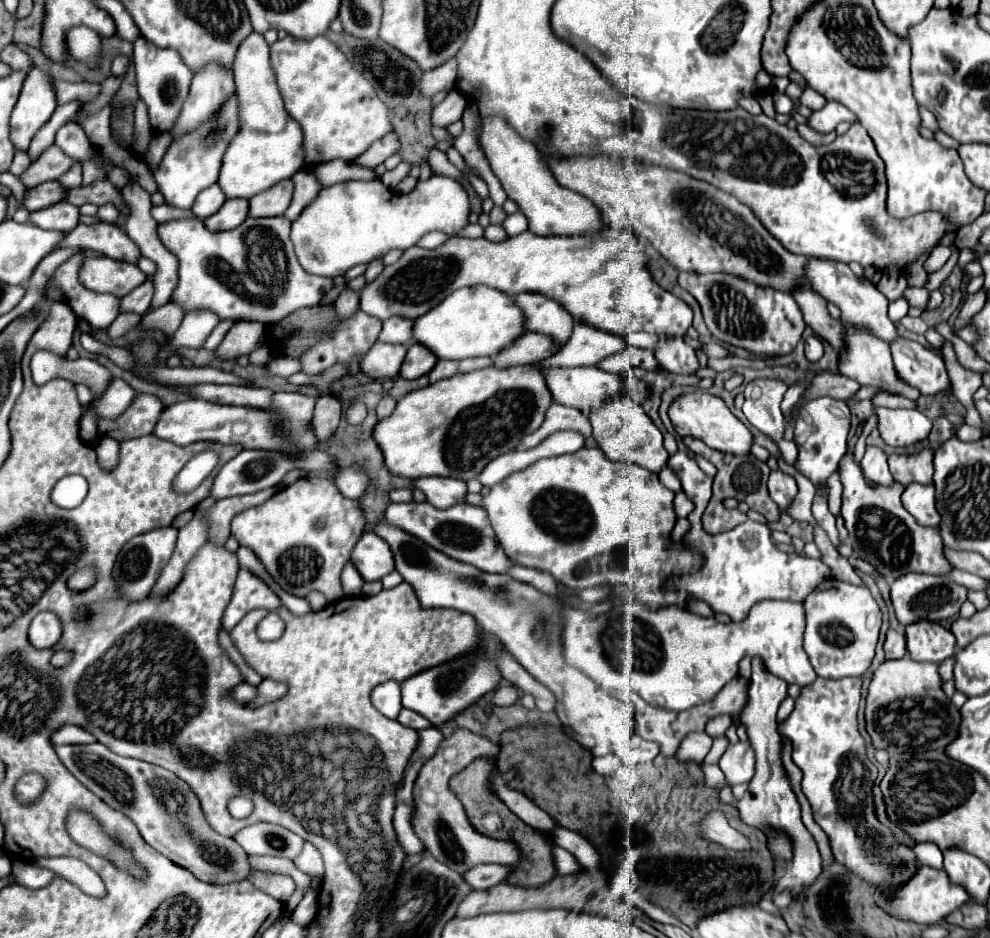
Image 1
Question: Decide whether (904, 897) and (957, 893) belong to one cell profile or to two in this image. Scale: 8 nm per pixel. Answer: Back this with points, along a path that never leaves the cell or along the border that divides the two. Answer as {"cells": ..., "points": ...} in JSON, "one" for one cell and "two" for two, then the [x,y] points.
{"cells":"one","points":[[918,891],[931,901]]}

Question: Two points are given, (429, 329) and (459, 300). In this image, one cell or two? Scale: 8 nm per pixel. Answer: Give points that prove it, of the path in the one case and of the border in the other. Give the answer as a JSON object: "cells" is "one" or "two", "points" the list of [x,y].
{"cells":"one","points":[[446,330]]}

